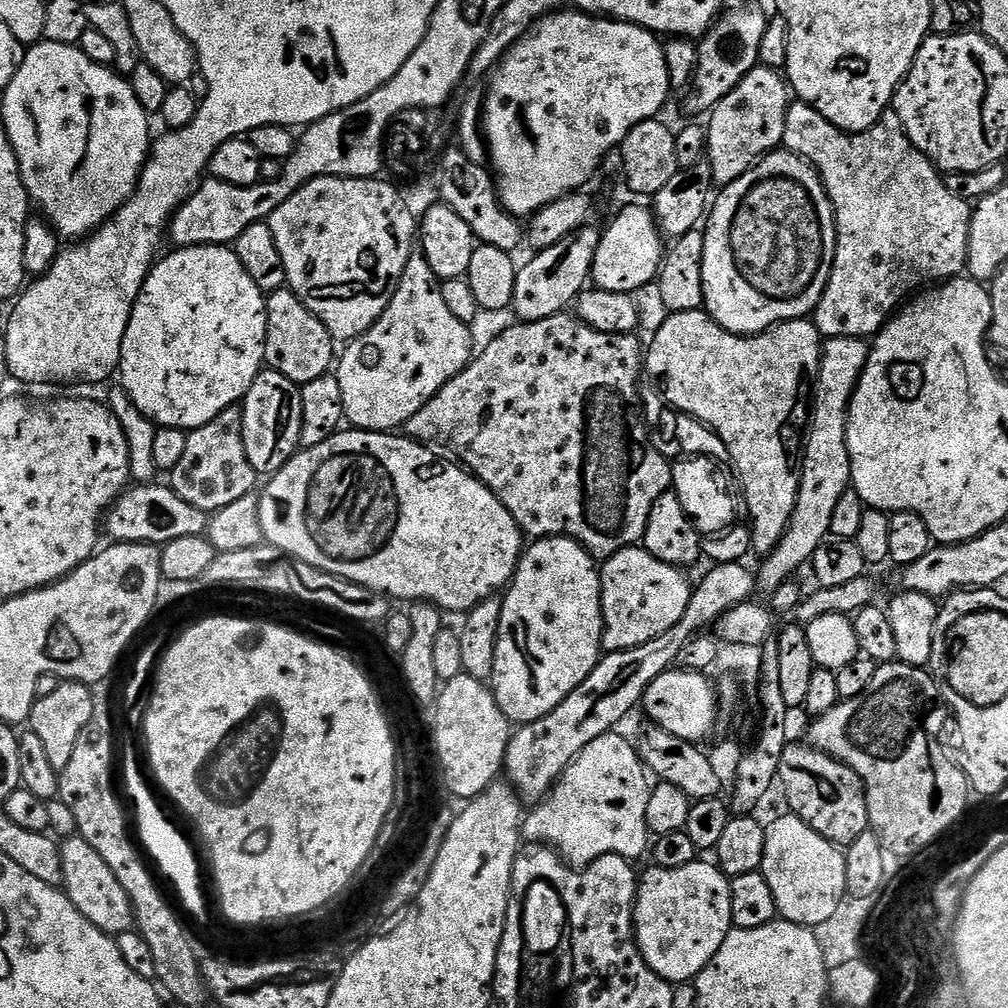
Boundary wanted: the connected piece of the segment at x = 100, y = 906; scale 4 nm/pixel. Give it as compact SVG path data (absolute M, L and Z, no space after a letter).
M78 834L69 836L60 844L60 884L62 890L74 902L74 906L87 918L98 930L109 934L119 934L129 931L133 927L132 904L128 901L128 895L122 886L114 878L114 872L90 846Z

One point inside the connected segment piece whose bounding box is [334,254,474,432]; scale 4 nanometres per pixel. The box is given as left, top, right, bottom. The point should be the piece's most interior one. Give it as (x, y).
(385, 375)

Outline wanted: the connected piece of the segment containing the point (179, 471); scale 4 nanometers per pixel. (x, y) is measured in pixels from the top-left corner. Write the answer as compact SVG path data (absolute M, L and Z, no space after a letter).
M233 406L222 410L218 418L206 422L206 426L198 426L188 432L186 450L170 473L170 487L182 502L190 502L198 510L214 513L222 510L222 506L230 506L230 502L238 502L238 498L253 495L258 473L250 466L250 458L246 458L246 446L242 446L242 414L240 408Z

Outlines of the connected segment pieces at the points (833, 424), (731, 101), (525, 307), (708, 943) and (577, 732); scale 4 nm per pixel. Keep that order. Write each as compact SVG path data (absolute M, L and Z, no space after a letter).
M830 336L823 341L820 349L820 363L814 373L814 399L810 404L810 419L806 424L806 431L802 436L802 463L799 465L800 485L798 496L794 502L792 517L788 522L788 528L784 532L774 551L767 553L764 565L758 568L758 580L761 585L765 584L768 590L777 588L783 580L791 579L799 570L800 564L807 565L812 559L814 550L829 535L828 527L830 518L834 512L834 506L838 506L838 498L849 491L852 482L852 471L850 470L850 458L846 446L846 428L848 424L848 403L852 400L852 391L860 380L860 371L864 369L868 361L868 349L870 347L867 339L858 336Z
M769 67L752 68L730 94L724 95L711 109L710 122L706 124L705 153L709 177L715 185L736 181L761 156L775 151L783 143L790 92L785 79L778 75Z
M581 226L566 238L554 242L554 246L541 248L528 265L521 267L516 274L511 311L516 311L517 321L529 324L542 318L561 315L564 308L573 303L581 292L585 291L592 272L594 254L598 250L601 229Z
M697 862L677 868L649 867L649 872L639 877L636 899L632 909L632 923L636 932L636 945L642 958L663 980L673 986L695 981L700 971L718 954L726 934L732 931L730 914L730 880L715 863Z
M741 562L739 564L712 564L711 567L709 567L709 572L705 574L704 577L701 578L700 581L695 581L694 587L692 589L692 597L690 598L690 602L686 606L686 614L680 619L678 623L676 623L674 626L670 626L670 630L666 630L666 634L658 634L658 638L654 638L650 642L646 642L642 646L634 646L630 650L626 651L616 651L616 652L610 652L605 653L602 657L599 663L596 664L594 670L590 672L590 674L587 675L586 681L582 682L581 686L578 686L575 688L574 691L570 693L566 698L562 700L561 703L558 704L550 712L548 715L544 715L542 719L536 719L532 723L528 723L526 725L521 725L512 736L512 739L509 740L508 746L507 746L507 752L504 754L504 772L505 775L509 776L507 779L511 782L511 785L515 788L515 791L517 792L517 795L523 800L532 800L531 802L538 802L544 798L548 794L548 792L551 791L552 786L556 783L556 781L559 779L559 776L561 773L565 771L568 764L580 753L586 745L589 745L590 742L594 741L595 738L602 737L607 733L608 731L613 731L630 713L643 701L644 699L644 692L648 689L650 686L650 682L654 678L658 678L663 674L663 672L669 671L675 665L676 659L678 658L678 650L682 650L682 645L689 640L690 637L697 635L707 623L712 624L715 623L715 620L717 617L721 616L726 612L726 610L730 610L734 606L738 606L739 604L747 604L749 601L753 599L752 596L752 590L755 587L757 587L757 579L754 577L754 572L752 569L752 572L750 569L747 568L747 563Z

